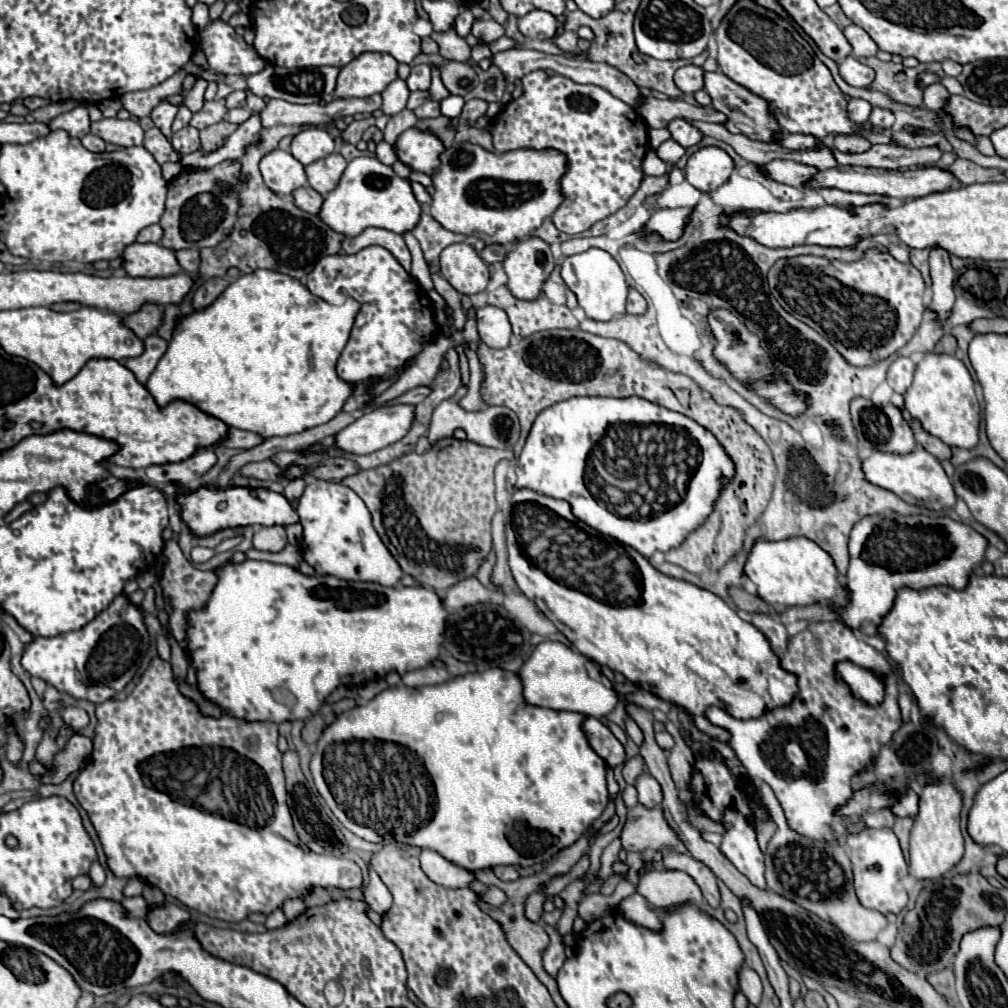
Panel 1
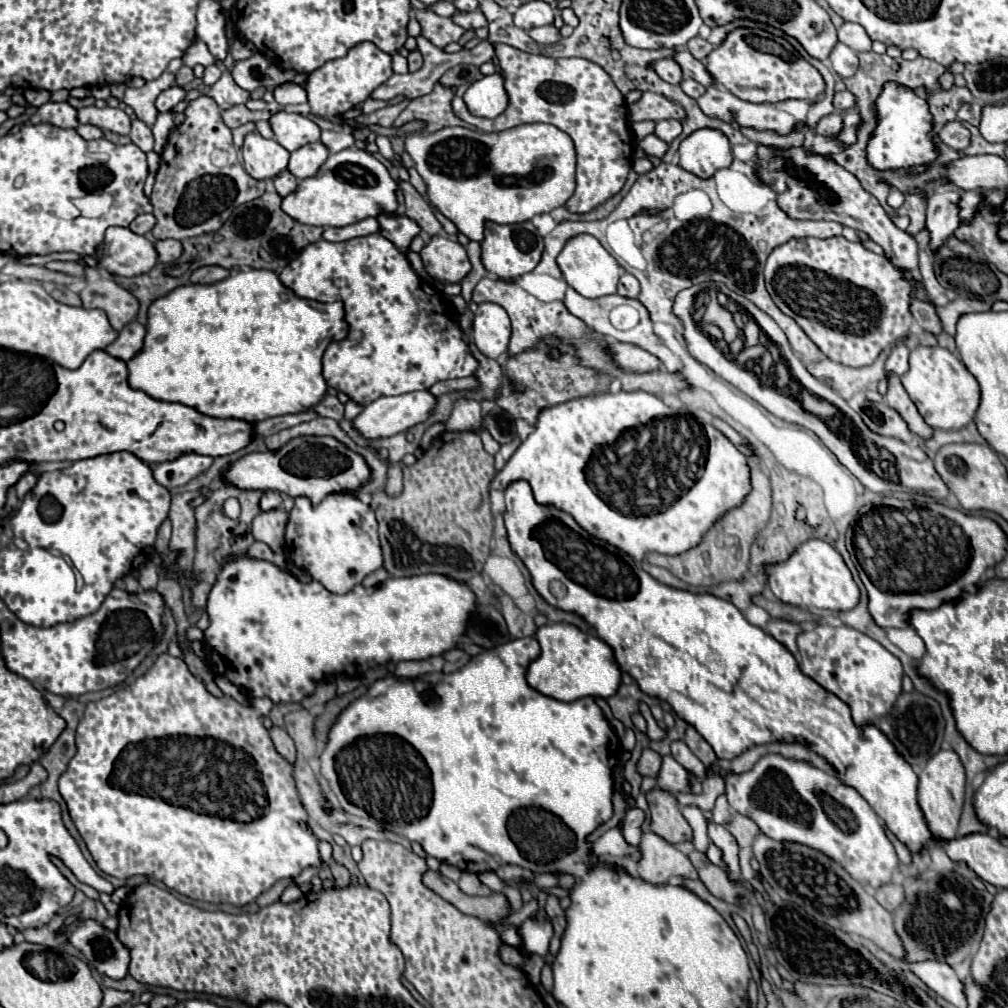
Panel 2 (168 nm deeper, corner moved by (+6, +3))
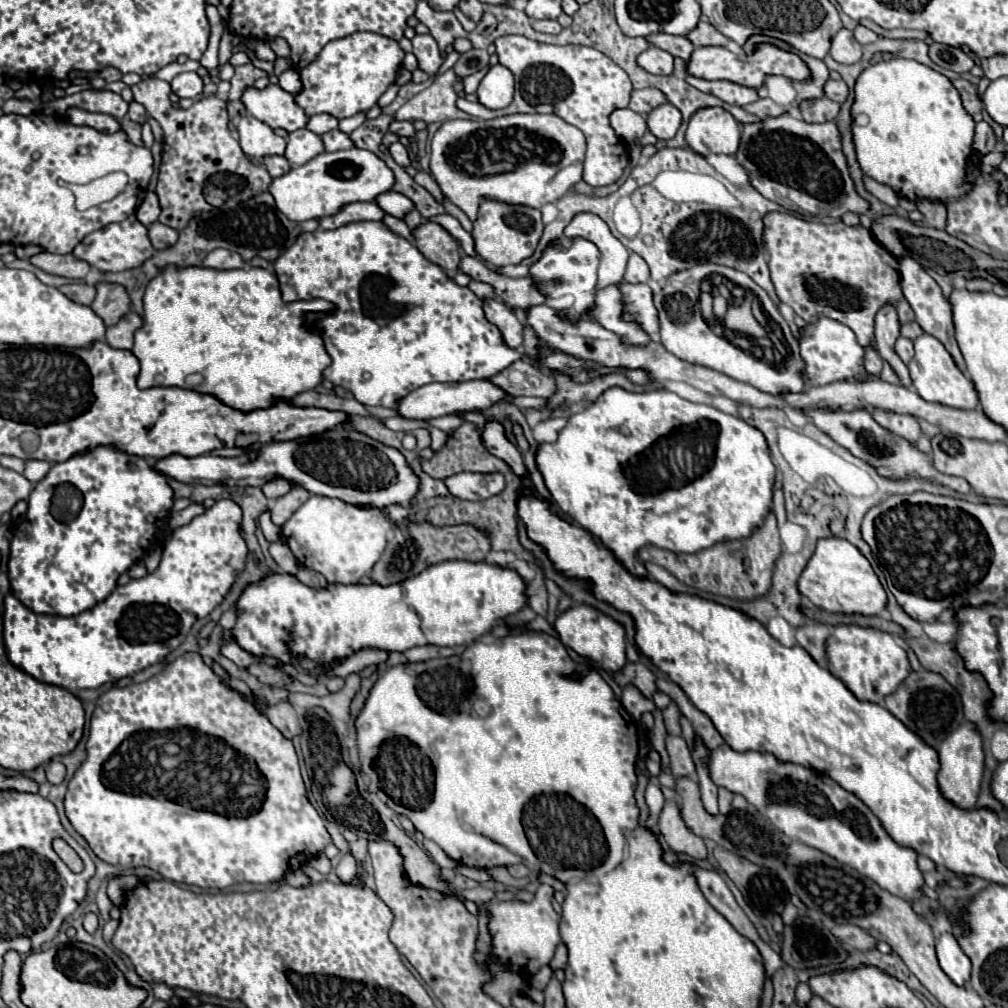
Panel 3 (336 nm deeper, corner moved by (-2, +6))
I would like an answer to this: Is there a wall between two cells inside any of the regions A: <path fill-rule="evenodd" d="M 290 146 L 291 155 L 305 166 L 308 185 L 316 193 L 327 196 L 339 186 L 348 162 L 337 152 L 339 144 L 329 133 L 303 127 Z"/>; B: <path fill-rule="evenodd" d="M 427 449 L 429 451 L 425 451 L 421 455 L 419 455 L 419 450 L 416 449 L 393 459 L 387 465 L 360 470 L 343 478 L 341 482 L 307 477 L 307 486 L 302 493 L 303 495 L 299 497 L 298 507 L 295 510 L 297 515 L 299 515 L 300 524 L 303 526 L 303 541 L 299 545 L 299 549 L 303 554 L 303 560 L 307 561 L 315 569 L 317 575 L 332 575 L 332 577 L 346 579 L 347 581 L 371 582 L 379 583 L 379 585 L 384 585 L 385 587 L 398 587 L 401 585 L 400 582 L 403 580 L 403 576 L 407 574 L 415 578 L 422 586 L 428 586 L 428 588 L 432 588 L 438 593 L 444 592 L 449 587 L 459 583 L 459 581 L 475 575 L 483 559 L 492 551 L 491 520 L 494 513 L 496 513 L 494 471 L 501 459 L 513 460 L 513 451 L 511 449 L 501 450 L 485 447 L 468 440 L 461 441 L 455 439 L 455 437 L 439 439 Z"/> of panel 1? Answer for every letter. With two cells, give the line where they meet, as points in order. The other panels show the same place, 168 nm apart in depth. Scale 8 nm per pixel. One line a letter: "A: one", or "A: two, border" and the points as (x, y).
A: two, border (336, 152), (320, 159), (305, 166)
B: two, border (339, 482), (350, 488), (362, 501), (370, 513), (372, 527), (405, 574)

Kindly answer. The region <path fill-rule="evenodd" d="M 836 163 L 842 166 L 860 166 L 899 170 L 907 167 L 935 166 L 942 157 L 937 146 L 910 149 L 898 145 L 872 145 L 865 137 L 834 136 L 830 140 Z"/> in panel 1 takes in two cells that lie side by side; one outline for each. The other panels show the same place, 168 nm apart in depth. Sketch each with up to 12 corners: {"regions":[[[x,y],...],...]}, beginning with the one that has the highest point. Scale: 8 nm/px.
{"regions":[[[834,136],[830,145],[844,154],[863,153],[872,146],[865,137]],[[872,145],[844,154],[832,147],[836,163],[899,170],[935,166],[937,146],[910,149]]]}

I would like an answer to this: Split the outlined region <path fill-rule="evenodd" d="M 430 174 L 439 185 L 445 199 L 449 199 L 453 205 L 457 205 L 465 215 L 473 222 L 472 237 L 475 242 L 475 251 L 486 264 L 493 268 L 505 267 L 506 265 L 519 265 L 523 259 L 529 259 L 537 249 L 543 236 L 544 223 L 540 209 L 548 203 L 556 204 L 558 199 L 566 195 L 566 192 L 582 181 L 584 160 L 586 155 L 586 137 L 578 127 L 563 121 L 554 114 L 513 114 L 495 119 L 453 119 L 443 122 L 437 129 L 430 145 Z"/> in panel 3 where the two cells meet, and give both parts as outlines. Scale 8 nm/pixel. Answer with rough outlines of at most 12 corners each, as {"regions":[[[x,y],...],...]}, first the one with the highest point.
{"regions":[[[554,114],[443,122],[430,174],[542,209],[582,181],[586,137]],[[484,199],[472,229],[493,268],[519,265],[543,236],[540,209]]]}

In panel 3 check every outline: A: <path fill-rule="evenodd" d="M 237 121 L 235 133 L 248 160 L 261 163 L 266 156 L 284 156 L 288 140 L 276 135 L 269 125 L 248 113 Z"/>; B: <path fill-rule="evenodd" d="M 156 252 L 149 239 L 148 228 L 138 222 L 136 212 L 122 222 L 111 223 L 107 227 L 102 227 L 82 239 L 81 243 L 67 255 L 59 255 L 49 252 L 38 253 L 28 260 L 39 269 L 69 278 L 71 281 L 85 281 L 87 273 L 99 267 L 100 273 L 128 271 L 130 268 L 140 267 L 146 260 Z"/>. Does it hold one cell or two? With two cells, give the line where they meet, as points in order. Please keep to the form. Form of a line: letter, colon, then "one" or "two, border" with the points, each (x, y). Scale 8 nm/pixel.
A: one
B: two, border (72, 251), (77, 257), (85, 260), (92, 268)

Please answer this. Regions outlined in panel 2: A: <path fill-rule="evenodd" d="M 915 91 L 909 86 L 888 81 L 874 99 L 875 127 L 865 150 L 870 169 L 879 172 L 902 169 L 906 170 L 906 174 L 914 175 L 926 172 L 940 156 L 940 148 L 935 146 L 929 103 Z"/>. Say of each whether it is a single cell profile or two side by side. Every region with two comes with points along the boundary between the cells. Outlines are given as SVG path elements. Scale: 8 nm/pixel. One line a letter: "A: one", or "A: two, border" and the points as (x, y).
A: one

